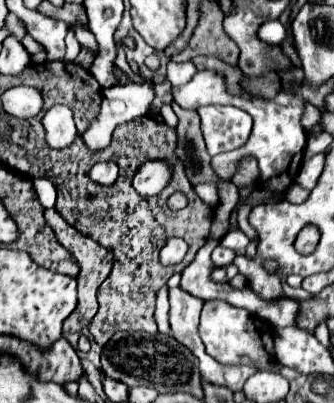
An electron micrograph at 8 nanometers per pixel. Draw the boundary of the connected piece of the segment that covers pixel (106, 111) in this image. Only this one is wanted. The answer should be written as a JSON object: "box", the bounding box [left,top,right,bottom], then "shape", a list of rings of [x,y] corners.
{"box":[82,83,154,151],"shape":[[[132,83],[122,87],[110,87],[102,91],[102,111],[92,125],[82,133],[82,139],[90,151],[102,151],[112,141],[116,125],[146,115],[148,105],[154,99],[154,83]]]}

